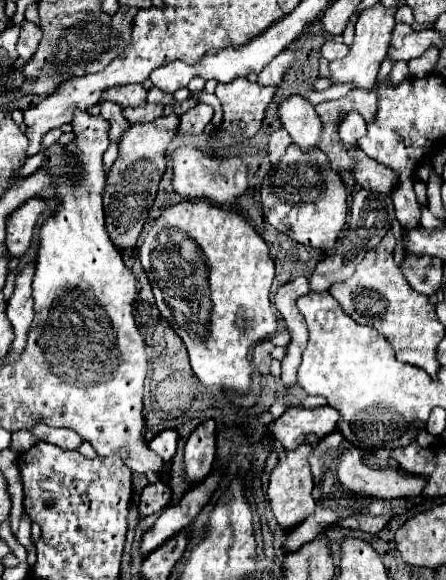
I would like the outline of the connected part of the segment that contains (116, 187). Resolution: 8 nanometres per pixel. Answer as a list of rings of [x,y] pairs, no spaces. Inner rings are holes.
[[[177,114],[161,116],[145,124],[133,124],[123,132],[119,142],[119,158],[115,160],[115,164],[107,174],[107,184],[103,192],[107,232],[113,238],[113,244],[117,248],[135,246],[137,236],[147,220],[147,212],[155,200],[157,184],[163,176],[163,174],[155,174],[155,170],[143,170],[143,168],[165,168],[165,150],[177,132],[179,132]]]

